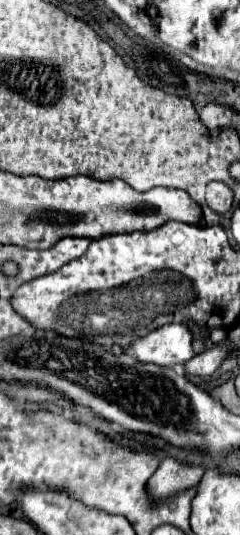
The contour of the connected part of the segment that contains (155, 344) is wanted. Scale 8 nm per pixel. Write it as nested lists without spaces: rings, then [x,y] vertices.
[[[165,324],[145,338],[133,342],[131,350],[141,362],[151,362],[159,366],[183,364],[183,360],[193,356],[191,332],[179,324]]]

